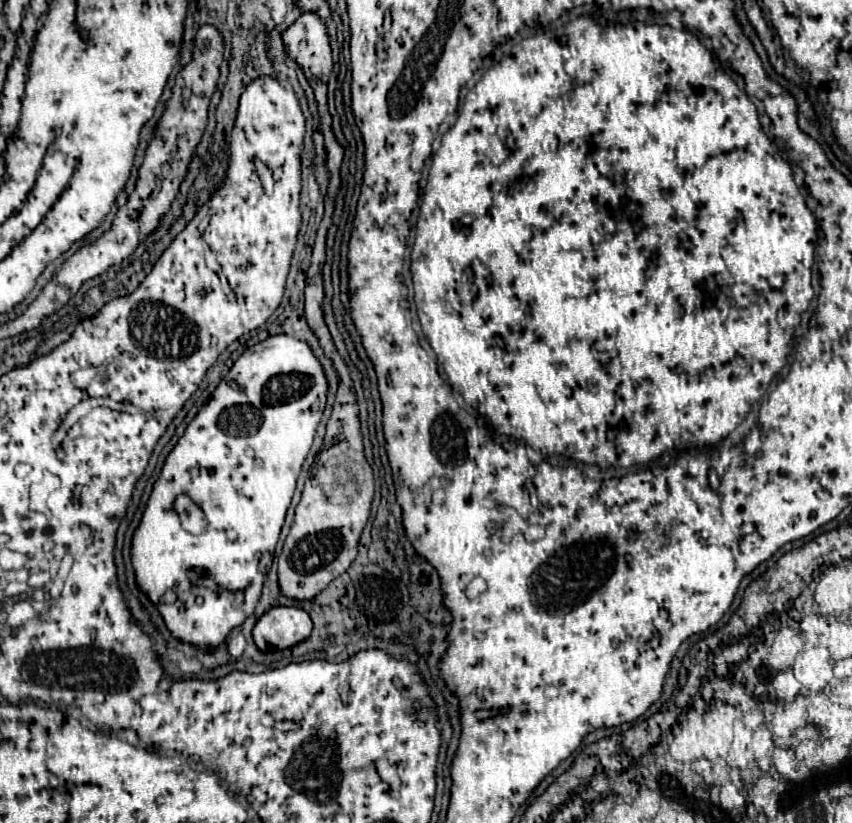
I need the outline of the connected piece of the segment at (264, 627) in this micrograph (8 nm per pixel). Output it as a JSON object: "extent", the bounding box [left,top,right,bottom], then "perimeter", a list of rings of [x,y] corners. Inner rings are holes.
{"extent":[253,607,311,651],"perimeter":[[[273,607],[259,617],[253,641],[259,651],[287,649],[311,635],[311,617],[299,607]]]}

